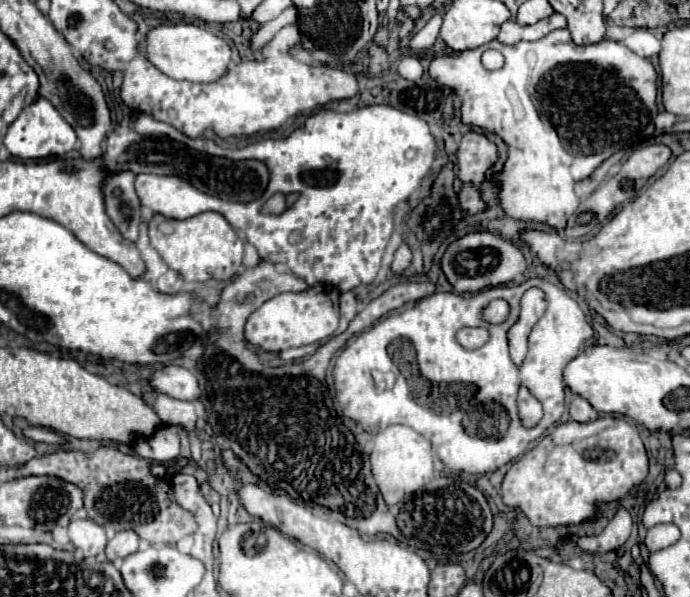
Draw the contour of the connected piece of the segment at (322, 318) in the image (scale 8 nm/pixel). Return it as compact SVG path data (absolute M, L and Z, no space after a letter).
M313 286L305 292L285 292L279 294L267 304L253 312L245 324L245 338L251 344L261 346L263 350L281 352L287 350L285 342L293 342L293 346L305 346L319 340L329 338L339 324L339 290L331 286Z

